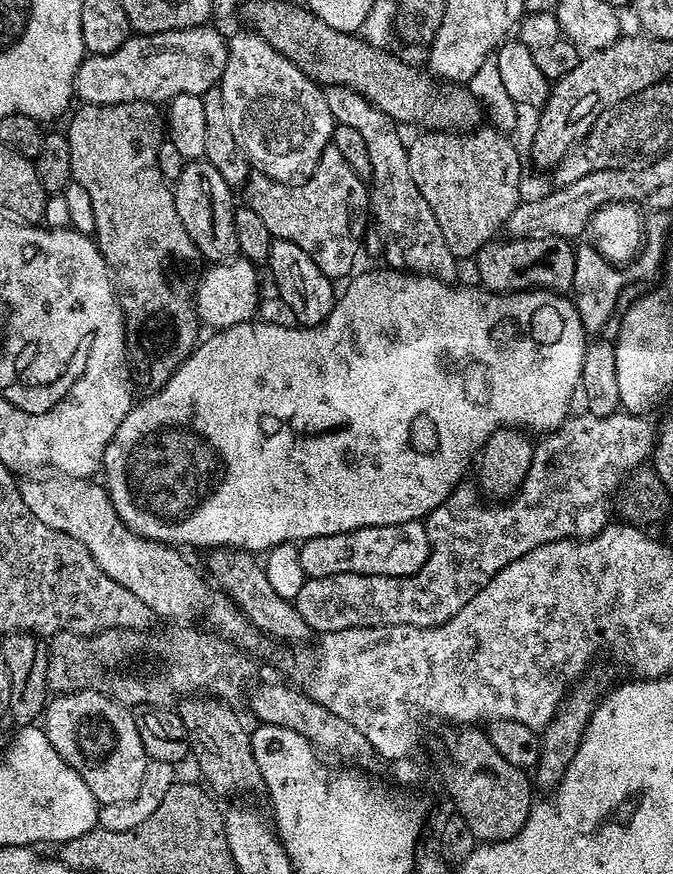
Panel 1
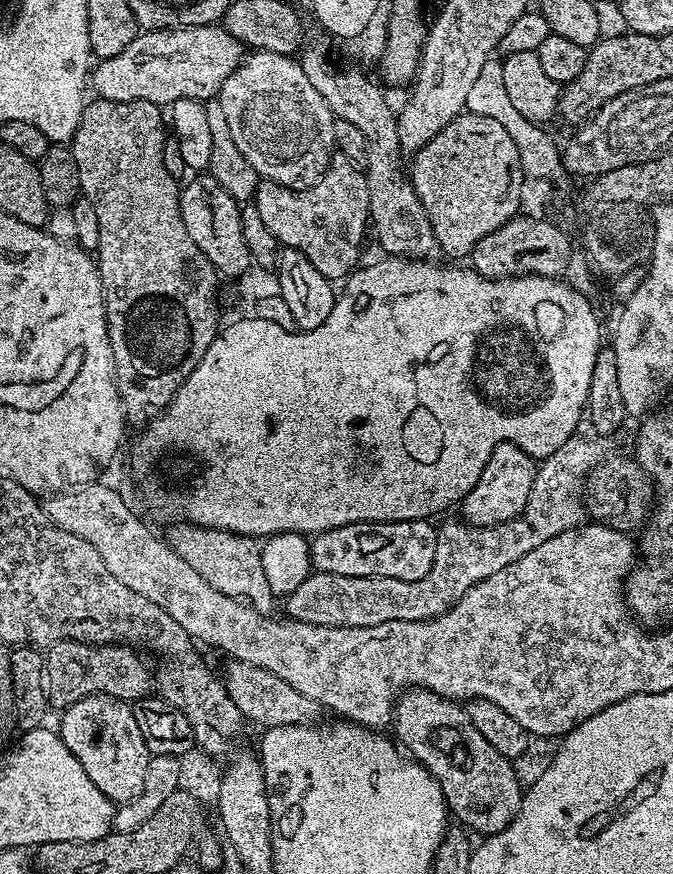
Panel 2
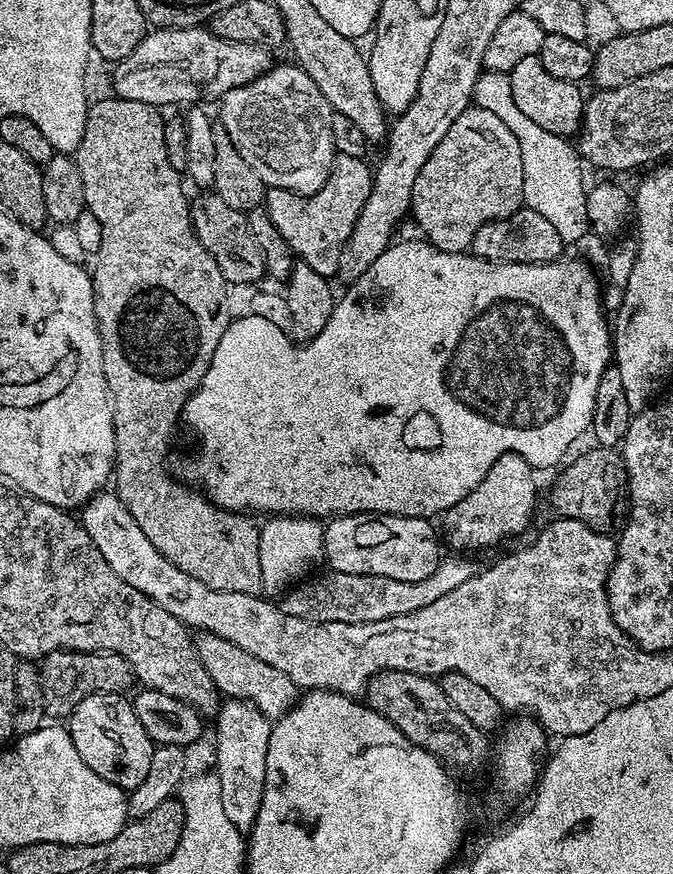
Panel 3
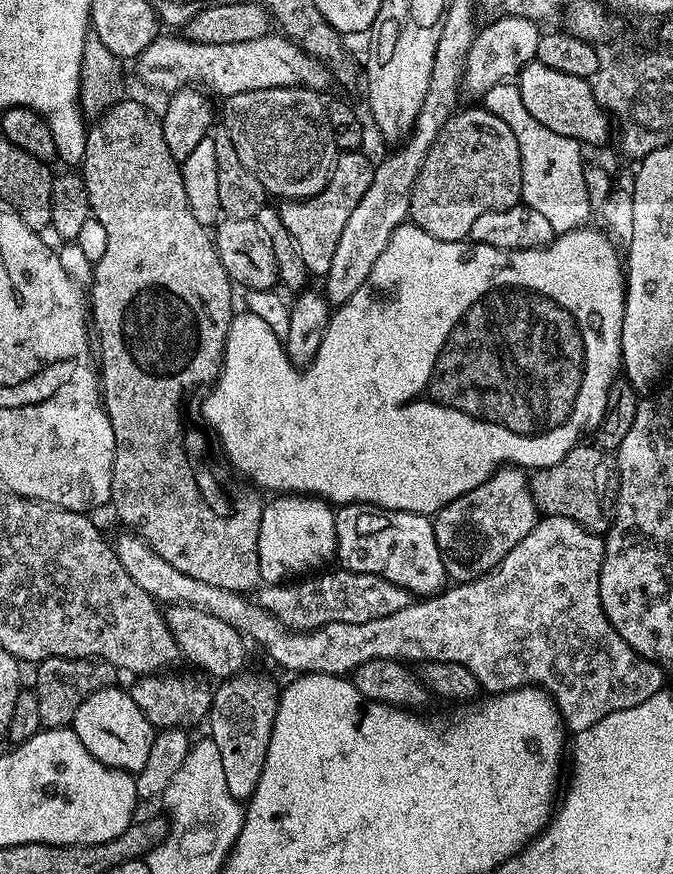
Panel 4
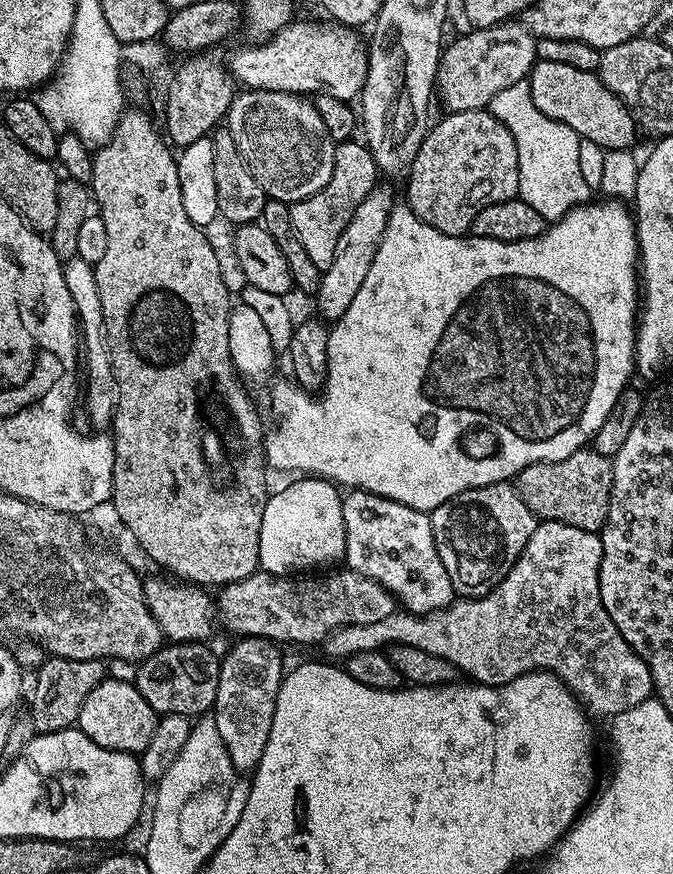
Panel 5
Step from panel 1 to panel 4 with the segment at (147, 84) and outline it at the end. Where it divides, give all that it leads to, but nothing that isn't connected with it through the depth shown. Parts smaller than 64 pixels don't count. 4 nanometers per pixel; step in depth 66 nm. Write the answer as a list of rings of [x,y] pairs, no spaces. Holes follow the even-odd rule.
[[[164,34],[157,35],[154,42],[150,42],[150,46],[146,46],[146,50],[142,50],[142,54],[135,61],[134,67],[136,72],[140,75],[140,80],[144,84],[149,84],[152,88],[157,88],[158,91],[164,92],[163,94],[171,94],[177,92],[179,88],[187,88],[189,86],[199,86],[201,89],[209,90],[213,88],[214,91],[220,95],[220,98],[227,98],[234,94],[242,94],[243,92],[249,92],[250,90],[264,90],[266,88],[282,88],[291,86],[301,86],[303,88],[314,88],[317,90],[324,90],[327,84],[330,84],[330,73],[319,60],[314,59],[309,52],[303,52],[302,49],[296,45],[293,40],[289,40],[287,36],[283,34],[269,34],[262,38],[254,38],[250,42],[230,42],[229,44],[203,44],[202,42],[189,40],[183,35],[177,34],[177,36],[164,36]]]

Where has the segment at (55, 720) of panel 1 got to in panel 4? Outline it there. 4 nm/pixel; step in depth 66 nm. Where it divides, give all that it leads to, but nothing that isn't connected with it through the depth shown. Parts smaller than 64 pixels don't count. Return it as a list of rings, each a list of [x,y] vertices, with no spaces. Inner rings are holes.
[[[120,686],[103,688],[90,694],[78,706],[70,725],[71,731],[82,742],[98,762],[111,768],[120,768],[123,772],[137,773],[146,764],[150,748],[154,743],[157,729],[138,710],[138,702],[134,702],[131,691],[120,689]]]

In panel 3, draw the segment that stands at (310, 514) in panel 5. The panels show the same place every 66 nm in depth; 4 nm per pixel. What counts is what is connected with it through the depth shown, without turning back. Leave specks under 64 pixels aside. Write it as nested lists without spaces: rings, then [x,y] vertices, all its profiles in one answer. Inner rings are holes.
[[[272,514],[265,520],[268,521],[260,524],[258,538],[258,558],[262,565],[262,592],[265,597],[276,598],[276,595],[279,597],[289,586],[303,581],[313,571],[311,568],[324,560],[324,524],[310,516],[283,514]]]

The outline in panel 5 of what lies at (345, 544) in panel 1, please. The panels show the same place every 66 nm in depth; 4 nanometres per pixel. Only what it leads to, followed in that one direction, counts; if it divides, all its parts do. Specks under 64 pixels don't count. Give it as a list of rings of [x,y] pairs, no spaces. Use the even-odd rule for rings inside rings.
[[[352,490],[342,499],[342,518],[346,522],[344,560],[351,571],[378,582],[396,599],[397,605],[403,611],[413,612],[416,616],[437,612],[452,603],[454,593],[450,574],[446,574],[446,566],[442,566],[442,558],[438,558],[438,550],[434,546],[432,518],[429,513],[419,512],[410,506],[402,506],[402,502],[394,502],[378,494]]]

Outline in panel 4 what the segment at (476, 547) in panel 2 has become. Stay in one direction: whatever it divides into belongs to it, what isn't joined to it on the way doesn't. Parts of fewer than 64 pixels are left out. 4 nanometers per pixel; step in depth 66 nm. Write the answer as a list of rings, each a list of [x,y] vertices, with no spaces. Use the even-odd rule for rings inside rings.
[[[332,570],[309,575],[299,582],[281,582],[261,587],[258,602],[265,612],[298,632],[312,632],[330,622],[374,622],[374,618],[398,614],[398,610],[406,610],[406,606],[413,603],[411,592],[381,576],[347,570],[328,571]]]

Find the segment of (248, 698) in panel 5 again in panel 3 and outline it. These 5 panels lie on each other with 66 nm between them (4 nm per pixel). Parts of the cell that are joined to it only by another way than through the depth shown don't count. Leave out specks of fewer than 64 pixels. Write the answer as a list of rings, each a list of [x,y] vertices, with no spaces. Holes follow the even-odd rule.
[[[228,698],[214,717],[216,723],[216,765],[214,771],[222,786],[222,808],[240,832],[247,833],[258,818],[262,790],[266,782],[266,750],[270,746],[273,721],[248,700]]]

